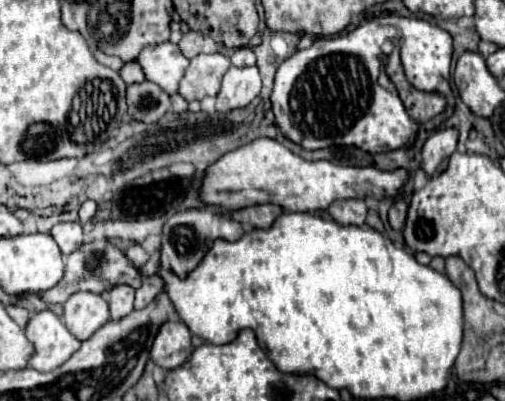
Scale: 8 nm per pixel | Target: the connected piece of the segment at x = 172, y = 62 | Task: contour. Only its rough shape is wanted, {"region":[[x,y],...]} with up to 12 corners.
{"region":[[173,42],[143,48],[145,78],[177,92],[189,60]]}

